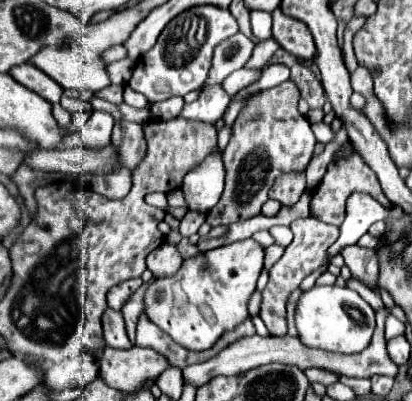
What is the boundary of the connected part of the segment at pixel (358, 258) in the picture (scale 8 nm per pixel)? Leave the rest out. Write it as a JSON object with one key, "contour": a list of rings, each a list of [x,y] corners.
{"contour":[[[358,244],[342,248],[344,262],[348,264],[352,276],[362,280],[368,288],[376,288],[378,280],[378,258],[372,248],[362,248]]]}

